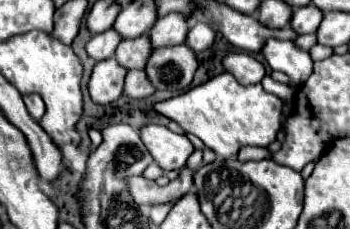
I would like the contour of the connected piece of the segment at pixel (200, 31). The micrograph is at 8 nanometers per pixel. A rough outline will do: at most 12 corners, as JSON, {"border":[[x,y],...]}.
{"border":[[196,23],[186,35],[194,53],[214,43],[212,27]]}

